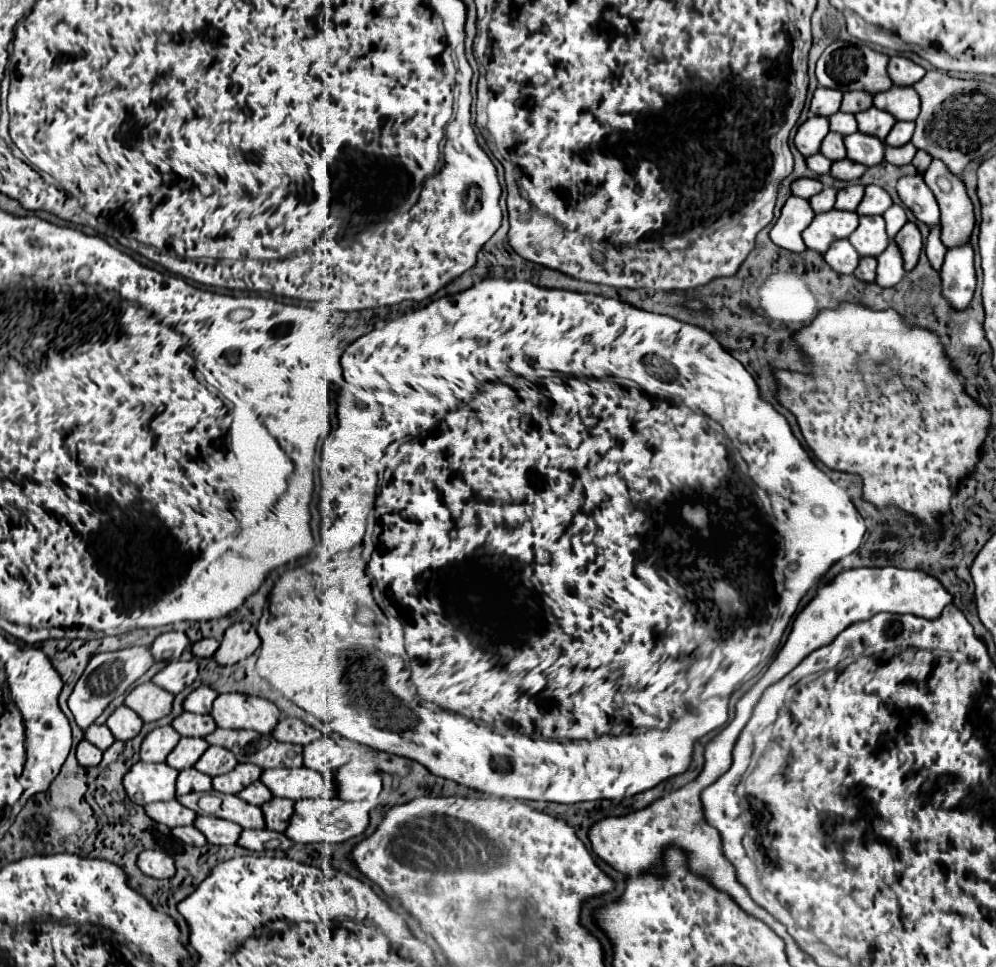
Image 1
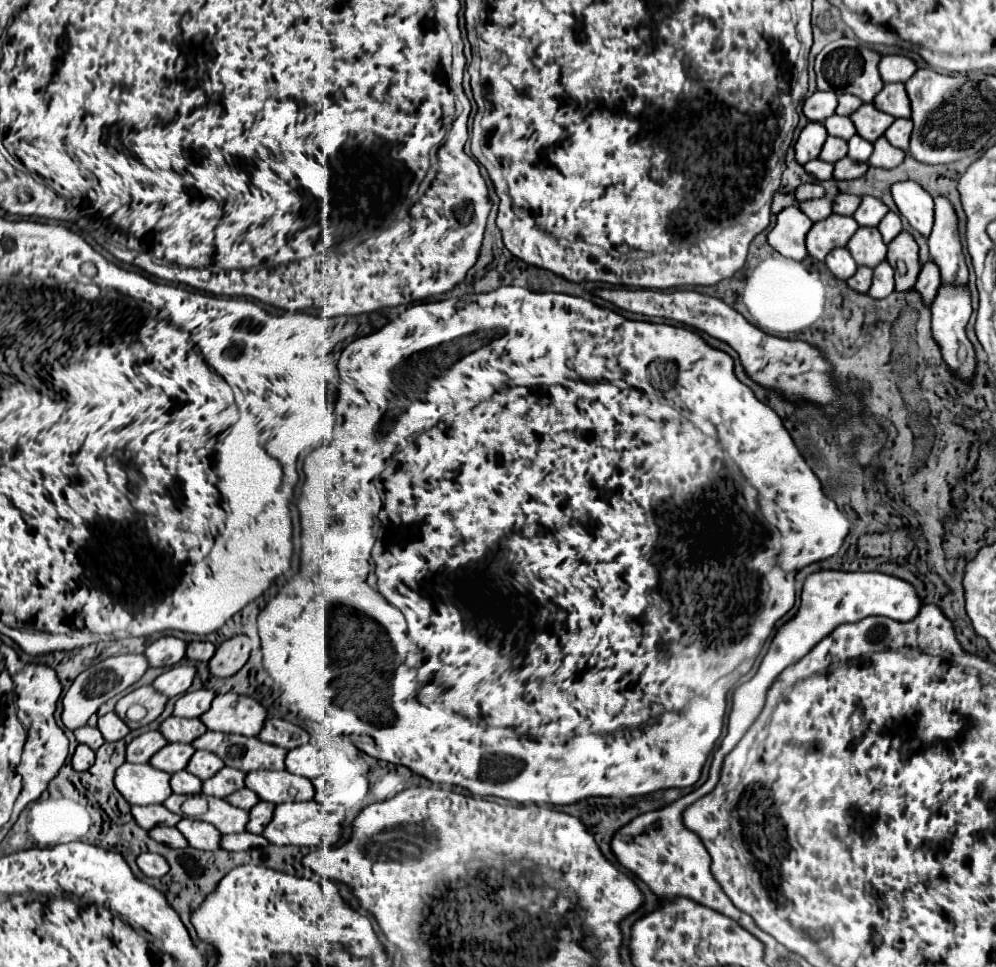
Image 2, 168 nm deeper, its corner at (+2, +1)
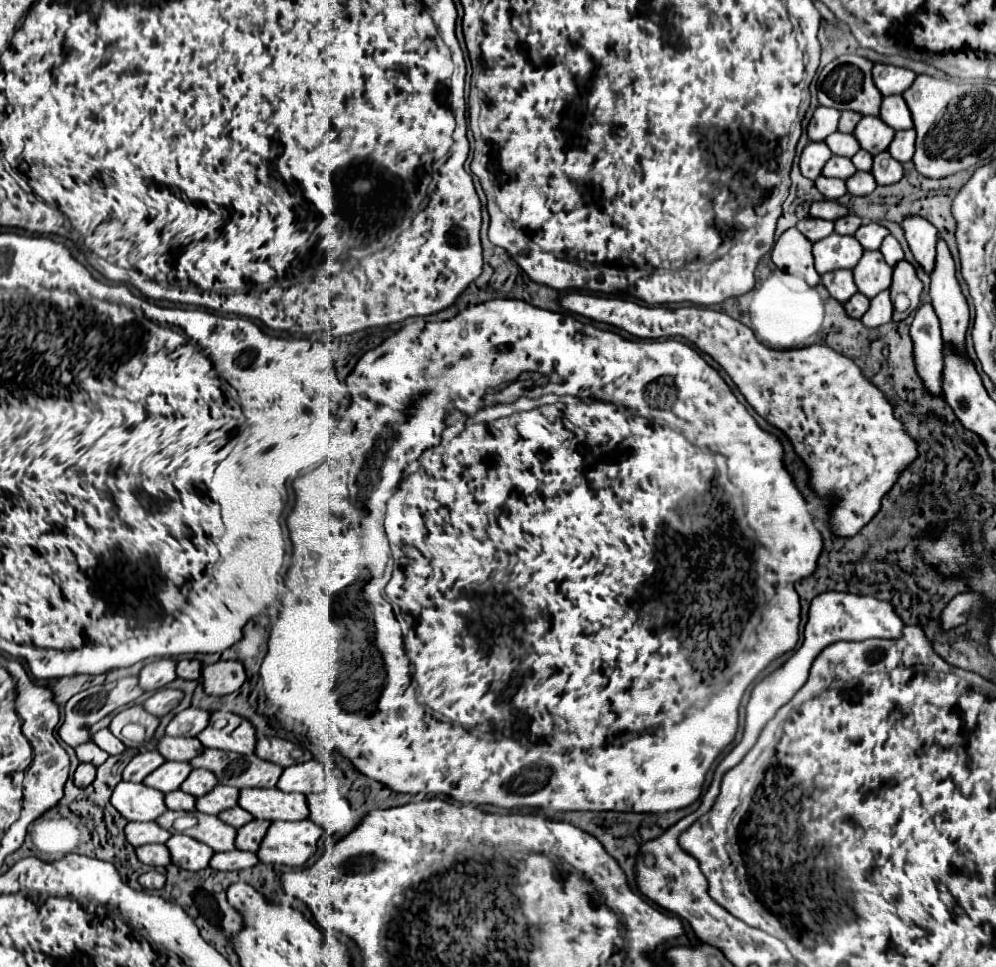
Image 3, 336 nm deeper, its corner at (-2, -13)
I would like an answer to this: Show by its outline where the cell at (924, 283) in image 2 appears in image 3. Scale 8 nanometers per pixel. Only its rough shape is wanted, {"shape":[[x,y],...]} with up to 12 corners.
{"shape":[[931,304],[911,324],[915,372],[943,396],[943,338]]}

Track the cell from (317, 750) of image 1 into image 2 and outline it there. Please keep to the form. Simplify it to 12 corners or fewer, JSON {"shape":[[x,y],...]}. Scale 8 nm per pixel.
{"shape":[[315,744],[291,750],[287,770],[313,780],[321,774],[321,752]]}

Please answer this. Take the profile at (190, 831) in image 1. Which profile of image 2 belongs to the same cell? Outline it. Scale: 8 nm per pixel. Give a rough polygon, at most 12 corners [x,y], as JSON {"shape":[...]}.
{"shape":[[157,826],[149,836],[171,848],[187,848],[177,828]]}

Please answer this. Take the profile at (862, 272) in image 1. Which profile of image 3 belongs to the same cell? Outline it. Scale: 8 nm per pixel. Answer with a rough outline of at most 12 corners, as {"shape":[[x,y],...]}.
{"shape":[[861,292],[845,302],[851,318],[861,318],[869,310],[869,298]]}

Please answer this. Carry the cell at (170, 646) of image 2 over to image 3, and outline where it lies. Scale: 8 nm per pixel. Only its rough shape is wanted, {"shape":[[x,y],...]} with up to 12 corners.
{"shape":[[153,660],[139,672],[145,692],[175,678],[175,660]]}

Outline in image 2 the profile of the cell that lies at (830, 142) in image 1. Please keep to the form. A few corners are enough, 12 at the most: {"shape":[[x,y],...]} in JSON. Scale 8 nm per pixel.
{"shape":[[829,136],[819,158],[835,164],[847,156],[847,142]]}

